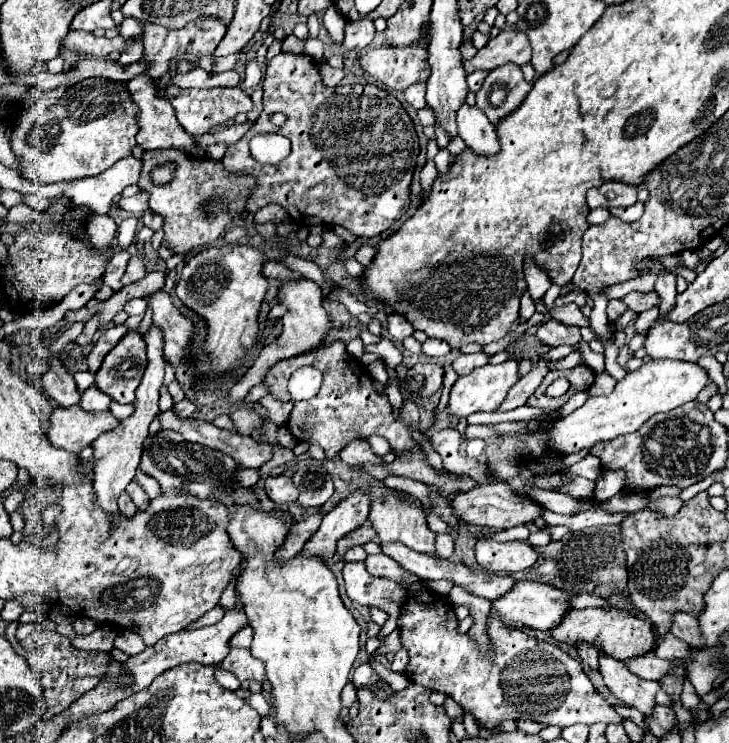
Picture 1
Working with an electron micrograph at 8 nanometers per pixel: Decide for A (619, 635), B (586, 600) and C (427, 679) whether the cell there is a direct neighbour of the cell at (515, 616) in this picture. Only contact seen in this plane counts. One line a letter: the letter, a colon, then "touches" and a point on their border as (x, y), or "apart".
A: touches (559, 620)
B: touches (568, 599)
C: touches (506, 624)

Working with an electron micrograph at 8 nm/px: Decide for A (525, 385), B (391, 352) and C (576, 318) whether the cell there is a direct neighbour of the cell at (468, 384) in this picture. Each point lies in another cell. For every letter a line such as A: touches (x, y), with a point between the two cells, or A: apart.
A: touches (507, 393)
B: apart
C: apart

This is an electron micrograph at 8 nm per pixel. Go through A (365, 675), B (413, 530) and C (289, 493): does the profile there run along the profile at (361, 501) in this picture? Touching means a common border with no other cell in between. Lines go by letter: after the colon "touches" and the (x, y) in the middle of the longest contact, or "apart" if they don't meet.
A: apart
B: touches (369, 511)
C: apart

